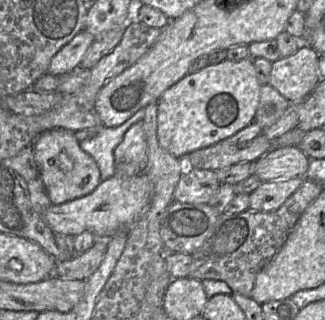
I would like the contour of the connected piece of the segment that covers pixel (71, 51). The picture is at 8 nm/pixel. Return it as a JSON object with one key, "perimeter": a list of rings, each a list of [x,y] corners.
{"perimeter":[[[85,29],[78,32],[51,59],[47,73],[60,76],[79,67],[94,36]]]}

